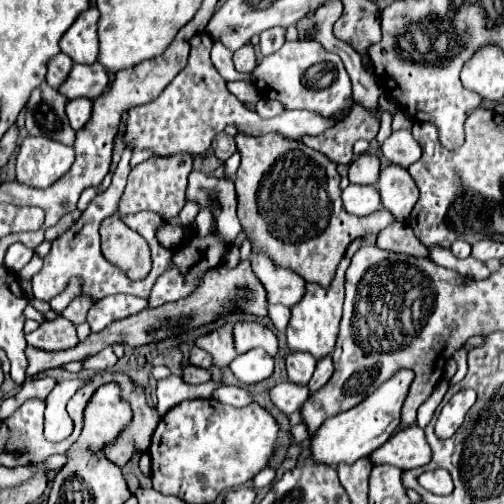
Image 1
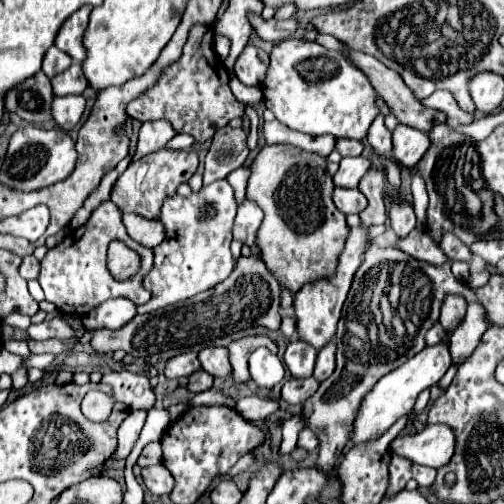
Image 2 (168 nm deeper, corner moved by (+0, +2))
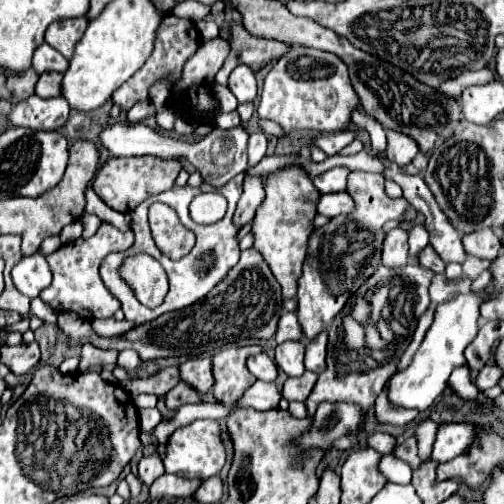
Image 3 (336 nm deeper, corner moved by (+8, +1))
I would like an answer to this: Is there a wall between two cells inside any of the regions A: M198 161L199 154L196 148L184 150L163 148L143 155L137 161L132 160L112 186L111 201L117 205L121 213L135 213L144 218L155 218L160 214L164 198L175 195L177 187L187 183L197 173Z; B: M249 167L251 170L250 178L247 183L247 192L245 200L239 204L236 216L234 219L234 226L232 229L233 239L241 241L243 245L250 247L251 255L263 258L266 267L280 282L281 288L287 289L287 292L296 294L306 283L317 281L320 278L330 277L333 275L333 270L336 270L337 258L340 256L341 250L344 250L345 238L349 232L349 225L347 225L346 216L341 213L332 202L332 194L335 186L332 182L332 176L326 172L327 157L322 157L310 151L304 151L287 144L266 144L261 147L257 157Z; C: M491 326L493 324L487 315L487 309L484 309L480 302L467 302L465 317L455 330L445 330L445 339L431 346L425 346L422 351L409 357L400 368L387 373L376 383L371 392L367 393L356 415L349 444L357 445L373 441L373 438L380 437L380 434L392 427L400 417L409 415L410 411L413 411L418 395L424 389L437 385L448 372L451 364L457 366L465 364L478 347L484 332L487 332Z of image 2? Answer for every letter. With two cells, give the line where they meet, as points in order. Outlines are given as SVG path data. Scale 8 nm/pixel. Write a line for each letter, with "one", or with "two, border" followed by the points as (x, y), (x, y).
A: one
B: two, border (246, 198), (253, 200), (262, 211), (262, 219), (255, 236), (260, 256)
C: two, border (453, 330), (447, 341), (451, 363)

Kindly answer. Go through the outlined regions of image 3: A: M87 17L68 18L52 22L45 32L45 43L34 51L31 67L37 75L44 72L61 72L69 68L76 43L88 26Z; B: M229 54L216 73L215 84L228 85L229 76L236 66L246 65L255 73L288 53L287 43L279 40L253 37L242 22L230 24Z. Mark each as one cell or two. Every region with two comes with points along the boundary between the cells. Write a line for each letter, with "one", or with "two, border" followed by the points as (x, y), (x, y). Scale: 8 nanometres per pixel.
A: two, border (45, 43), (51, 45), (68, 60)
B: one

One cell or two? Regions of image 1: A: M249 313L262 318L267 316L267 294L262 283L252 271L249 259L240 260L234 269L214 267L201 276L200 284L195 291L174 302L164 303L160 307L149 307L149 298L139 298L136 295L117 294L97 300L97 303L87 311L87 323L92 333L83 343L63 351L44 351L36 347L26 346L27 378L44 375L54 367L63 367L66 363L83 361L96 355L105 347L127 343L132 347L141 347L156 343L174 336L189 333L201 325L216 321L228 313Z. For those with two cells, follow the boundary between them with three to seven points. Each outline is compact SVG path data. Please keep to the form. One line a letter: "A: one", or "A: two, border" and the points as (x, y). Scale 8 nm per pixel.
A: two, border (148, 307), (134, 314), (114, 320), (101, 330), (92, 332)

